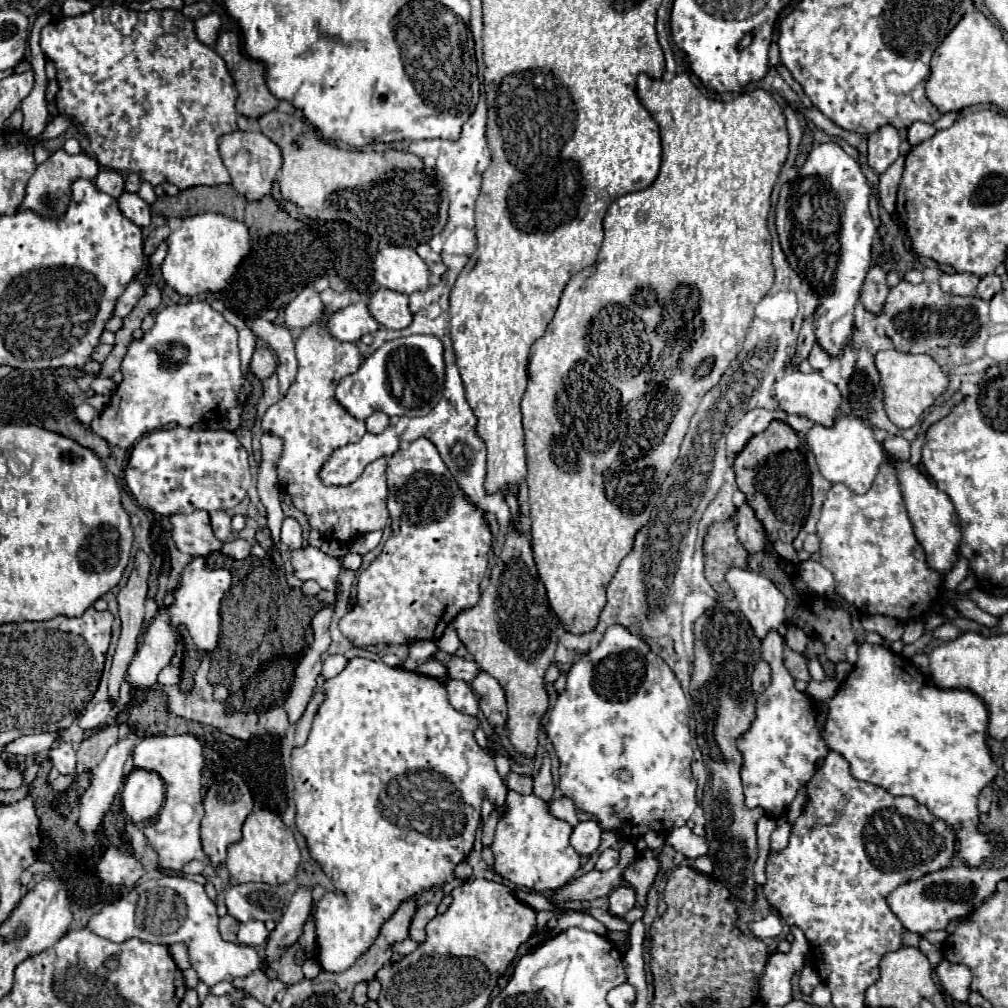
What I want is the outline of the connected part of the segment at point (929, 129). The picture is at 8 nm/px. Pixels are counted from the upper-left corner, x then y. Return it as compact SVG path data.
M916 121L916 123L912 123L912 125L910 125L910 129L908 129L908 143L910 143L910 145L918 145L920 141L924 141L924 139L932 137L932 135L934 135L934 131L936 131L936 129L934 129L932 125Z

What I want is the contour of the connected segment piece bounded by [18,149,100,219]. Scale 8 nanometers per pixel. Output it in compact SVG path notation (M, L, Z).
M58 149L54 151L42 165L36 167L34 175L30 177L28 185L26 185L26 195L24 195L24 201L22 205L18 207L18 211L34 211L38 213L40 217L48 217L48 219L60 219L64 217L70 201L72 201L72 191L70 191L70 185L76 181L76 179L88 179L92 181L96 175L98 175L98 163L80 153L80 155L68 155L64 149Z

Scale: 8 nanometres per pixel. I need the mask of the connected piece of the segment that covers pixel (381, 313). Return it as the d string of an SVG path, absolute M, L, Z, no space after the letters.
M376 289L370 295L368 309L372 317L388 329L404 329L412 321L412 313L408 309L408 297L390 289Z

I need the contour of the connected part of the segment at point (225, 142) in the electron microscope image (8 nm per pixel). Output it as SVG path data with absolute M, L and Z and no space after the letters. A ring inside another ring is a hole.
M232 131L220 137L220 155L232 177L232 187L250 201L260 201L272 189L272 181L282 165L282 155L276 143L272 143L260 131Z

